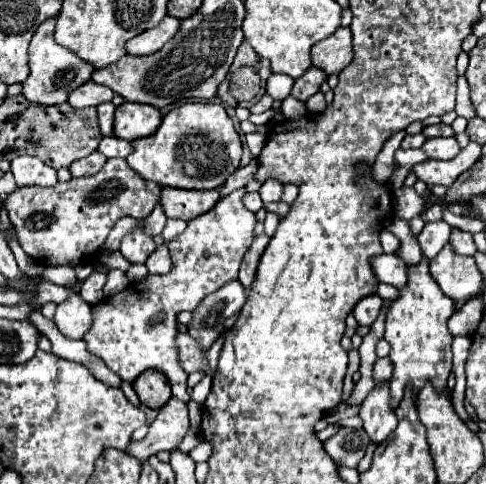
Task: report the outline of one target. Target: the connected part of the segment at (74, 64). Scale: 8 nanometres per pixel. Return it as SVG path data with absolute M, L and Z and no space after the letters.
M47 19L37 33L31 39L29 45L29 77L23 83L21 95L35 105L59 105L63 101L67 101L69 91L73 91L77 85L83 85L91 79L91 73L95 71L93 67L89 67L89 63L85 63L83 59L79 59L77 55L73 55L73 51L65 51L65 47L57 45L53 39L53 27L55 27L57 19Z

